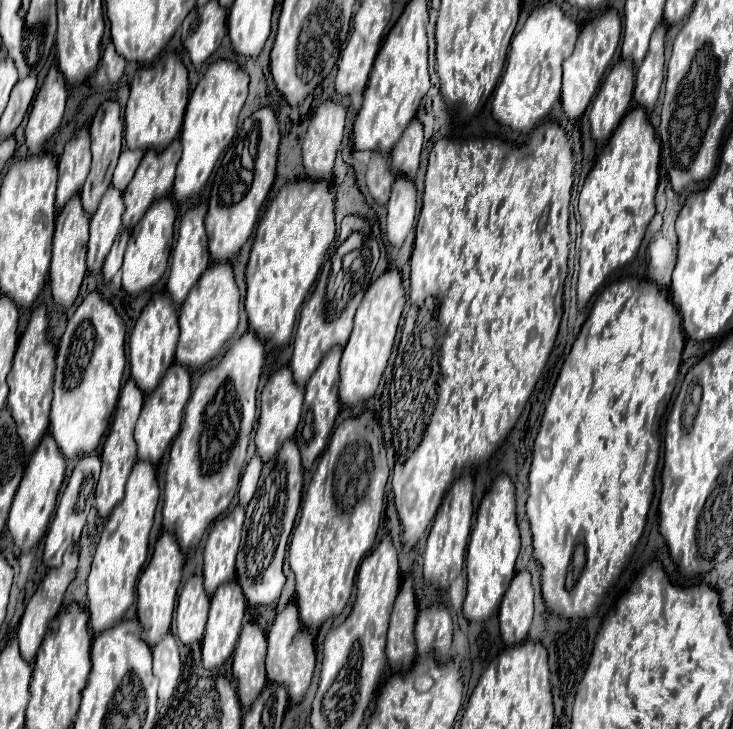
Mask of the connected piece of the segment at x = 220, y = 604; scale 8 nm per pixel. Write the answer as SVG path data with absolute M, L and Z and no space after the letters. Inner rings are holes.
M236 580L222 584L210 602L210 612L208 612L208 622L206 622L206 632L204 632L204 642L202 642L202 662L206 670L212 670L216 666L222 666L238 640L240 628L242 628L242 618L244 618L244 610L246 610L246 598L242 594L242 588Z

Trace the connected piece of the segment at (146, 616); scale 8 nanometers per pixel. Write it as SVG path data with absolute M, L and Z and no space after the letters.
M164 532L158 538L158 542L154 546L154 554L138 580L138 620L144 628L144 640L150 646L160 642L162 636L170 630L176 592L178 592L178 586L182 580L182 566L184 566L184 554L178 546L176 536L172 536L172 532Z

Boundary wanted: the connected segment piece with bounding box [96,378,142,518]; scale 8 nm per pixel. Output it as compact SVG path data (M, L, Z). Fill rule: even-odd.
M130 378L120 392L120 400L116 404L116 414L114 414L110 432L106 436L104 448L102 448L102 472L100 472L100 480L96 484L96 510L102 518L106 518L112 512L112 508L122 500L126 478L136 462L136 442L132 438L132 432L134 432L134 424L138 420L140 408L142 408L142 392Z

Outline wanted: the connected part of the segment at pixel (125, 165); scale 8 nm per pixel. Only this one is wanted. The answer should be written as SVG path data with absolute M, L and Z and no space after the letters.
M124 150L124 152L120 154L120 160L118 160L118 164L116 164L114 178L112 178L112 184L114 184L120 192L124 192L126 186L130 184L132 176L134 176L134 172L136 172L140 160L142 160L142 156L144 156L142 150Z

